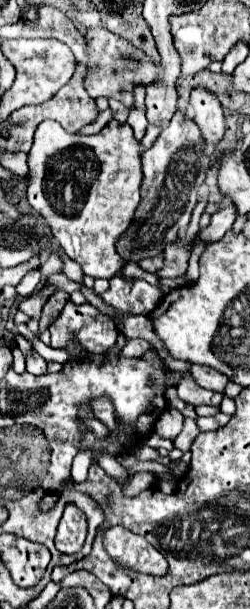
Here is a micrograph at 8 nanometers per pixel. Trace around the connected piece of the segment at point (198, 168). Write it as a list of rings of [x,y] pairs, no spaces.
[[[175,113],[153,147],[141,155],[141,203],[135,211],[131,227],[123,233],[123,237],[119,237],[115,245],[125,263],[161,255],[167,245],[179,239],[181,231],[187,229],[191,221],[191,211],[197,205],[197,189],[205,181],[209,165],[211,161],[203,155],[199,127],[181,113]]]

